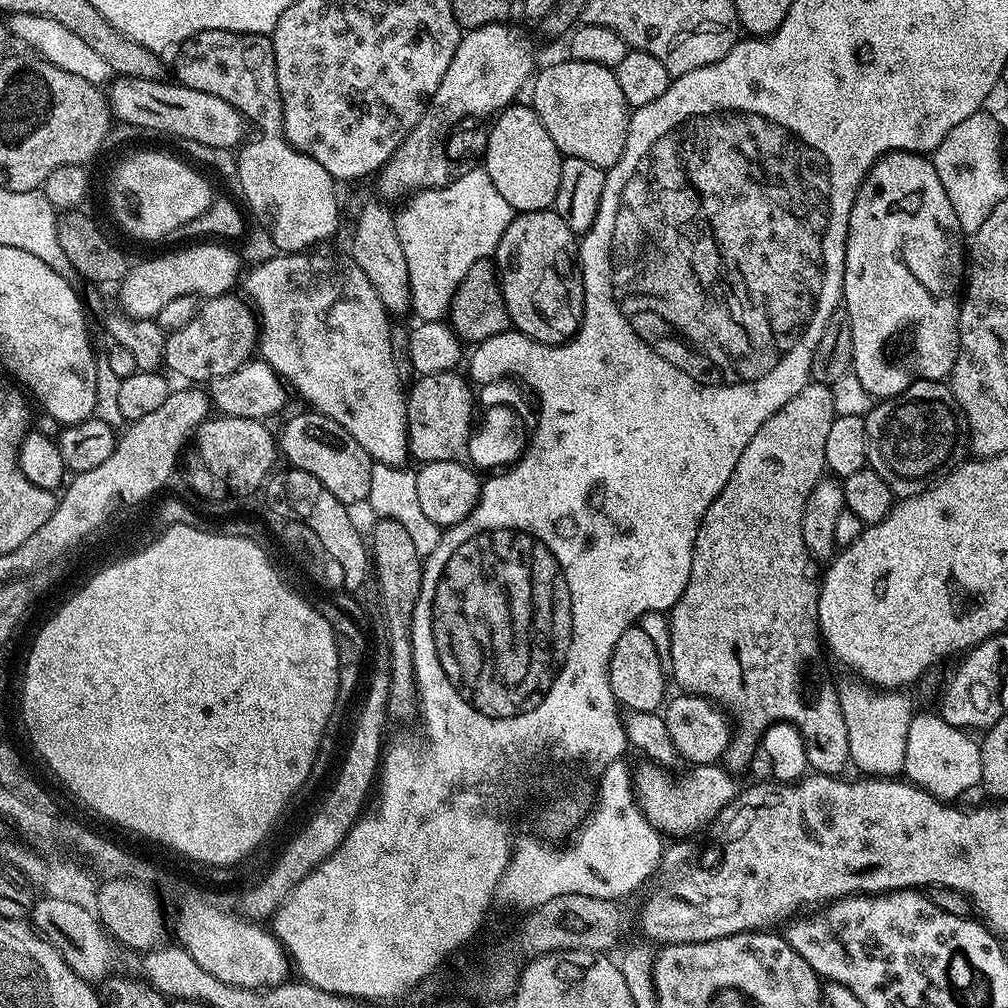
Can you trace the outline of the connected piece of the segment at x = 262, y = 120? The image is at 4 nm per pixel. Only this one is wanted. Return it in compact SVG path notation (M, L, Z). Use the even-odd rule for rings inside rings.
M202 30L175 49L176 76L179 83L206 94L214 94L240 111L245 121L257 124L268 140L280 140L284 111L276 77L272 41L258 32Z

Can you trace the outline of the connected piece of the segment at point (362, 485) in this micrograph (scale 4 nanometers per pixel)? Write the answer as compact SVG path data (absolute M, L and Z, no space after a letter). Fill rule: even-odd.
M315 410L300 412L288 420L284 433L279 433L278 448L281 453L288 455L287 463L298 470L306 470L306 474L314 474L334 498L343 504L355 506L363 505L370 494L370 470L373 459L358 446L358 442L338 422L326 418Z

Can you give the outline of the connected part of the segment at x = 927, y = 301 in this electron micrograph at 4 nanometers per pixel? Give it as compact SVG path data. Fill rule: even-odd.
M887 152L881 156L868 172L868 176L856 191L856 201L850 210L848 219L848 244L844 248L844 290L842 293L842 307L850 318L850 334L852 335L852 371L858 382L866 386L866 390L873 398L887 398L902 394L911 386L912 381L921 380L947 381L952 374L953 362L956 360L956 350L960 342L960 301L962 299L962 281L966 276L966 244L958 226L958 218L954 214L954 206L950 206L950 198L946 198L946 190L942 190L942 182L938 179L938 170L934 170L931 159L919 152ZM904 340L912 344L912 353L908 356L908 364L896 360L896 352L892 343Z

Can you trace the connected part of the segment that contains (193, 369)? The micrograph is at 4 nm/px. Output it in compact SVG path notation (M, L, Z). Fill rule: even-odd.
M227 294L205 299L197 307L196 316L190 318L190 322L186 322L186 326L182 326L182 330L167 333L164 342L163 367L173 377L175 377L174 375L181 376L184 382L200 382L196 380L211 382L226 374L234 374L234 370L238 370L242 365L253 359L258 348L258 320L253 309L239 295L237 295L238 297L234 295Z

